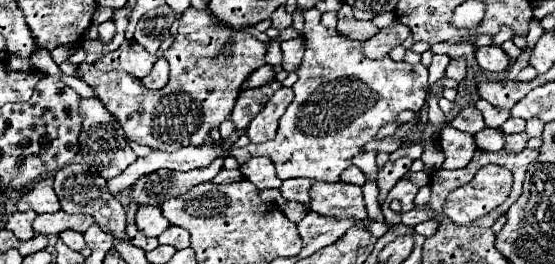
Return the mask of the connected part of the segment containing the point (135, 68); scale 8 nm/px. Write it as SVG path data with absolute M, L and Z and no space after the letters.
M137 42L121 46L117 50L117 54L119 54L119 58L117 60L113 58L113 64L105 64L105 66L109 66L107 70L125 70L125 72L129 72L131 76L135 76L139 80L145 78L151 72L151 68L153 68L153 64L157 60L155 54L149 54Z

